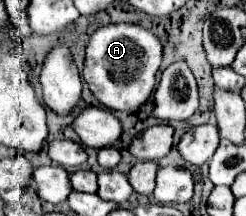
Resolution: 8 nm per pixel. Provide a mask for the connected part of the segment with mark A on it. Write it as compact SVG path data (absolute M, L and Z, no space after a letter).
M110 23L98 27L86 45L82 77L94 97L112 111L138 111L150 97L156 71L162 61L162 45L158 37L138 23Z

